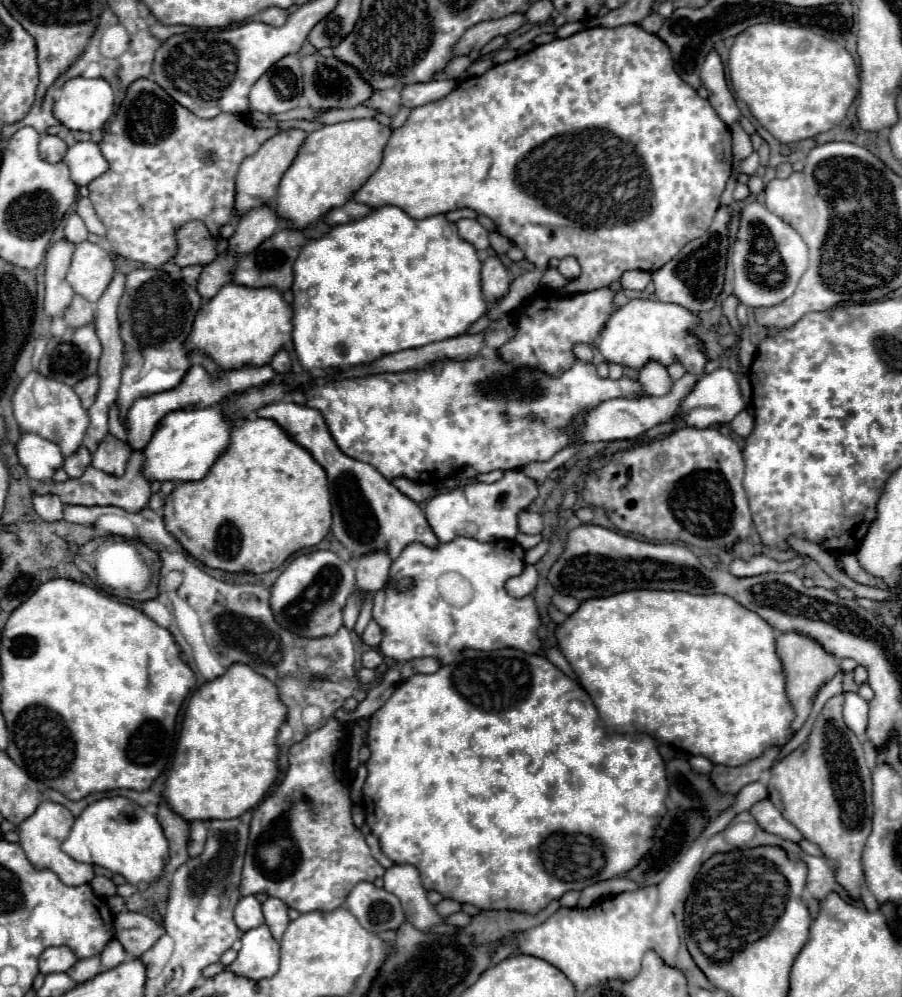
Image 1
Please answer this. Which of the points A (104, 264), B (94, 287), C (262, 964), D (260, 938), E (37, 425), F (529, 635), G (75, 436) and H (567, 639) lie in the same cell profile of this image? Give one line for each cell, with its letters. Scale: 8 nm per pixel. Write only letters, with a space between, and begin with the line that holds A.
A B
C D
E G
F
H

